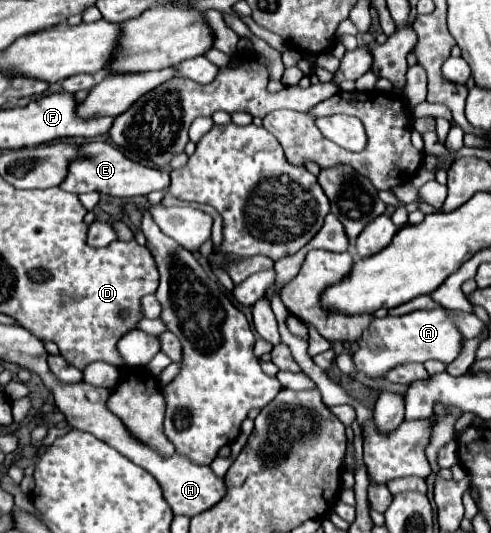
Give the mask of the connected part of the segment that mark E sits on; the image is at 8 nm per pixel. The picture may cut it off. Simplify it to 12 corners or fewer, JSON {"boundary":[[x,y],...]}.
{"boundary":[[103,141],[83,145],[67,193],[131,199],[169,187],[167,171]]}

